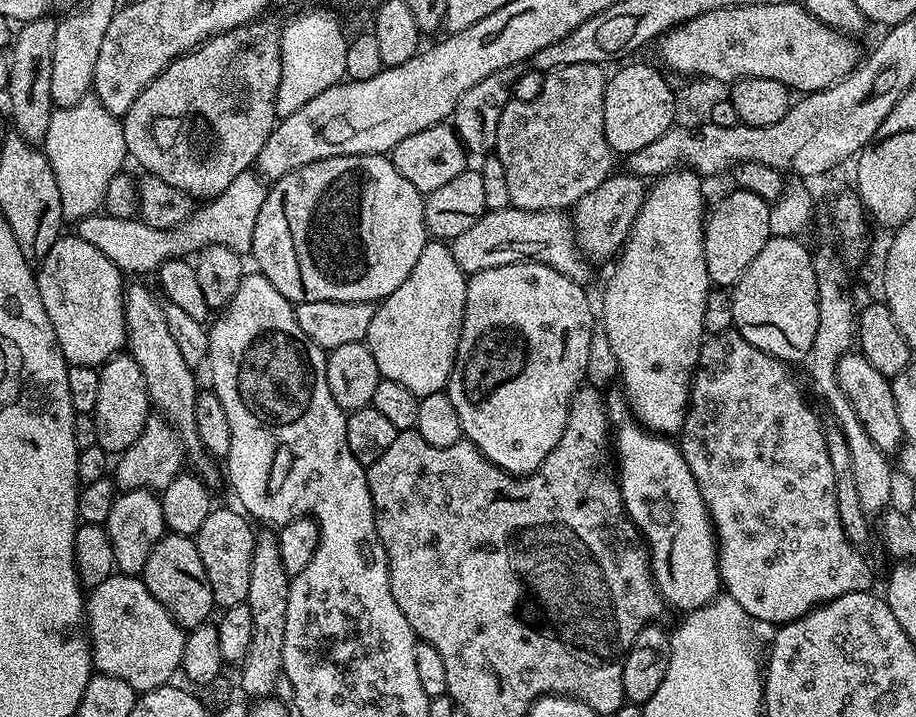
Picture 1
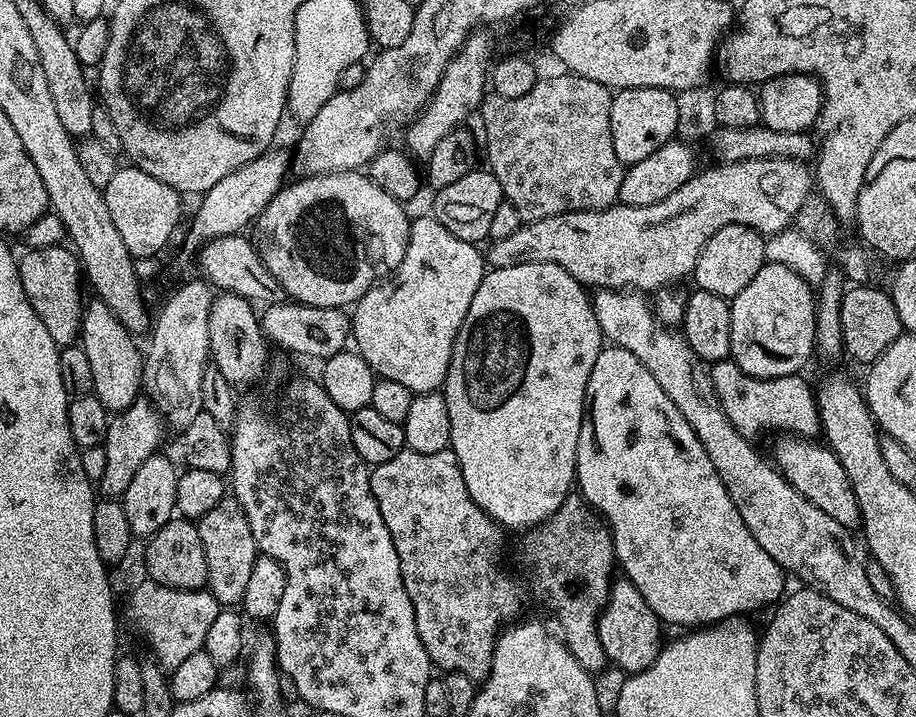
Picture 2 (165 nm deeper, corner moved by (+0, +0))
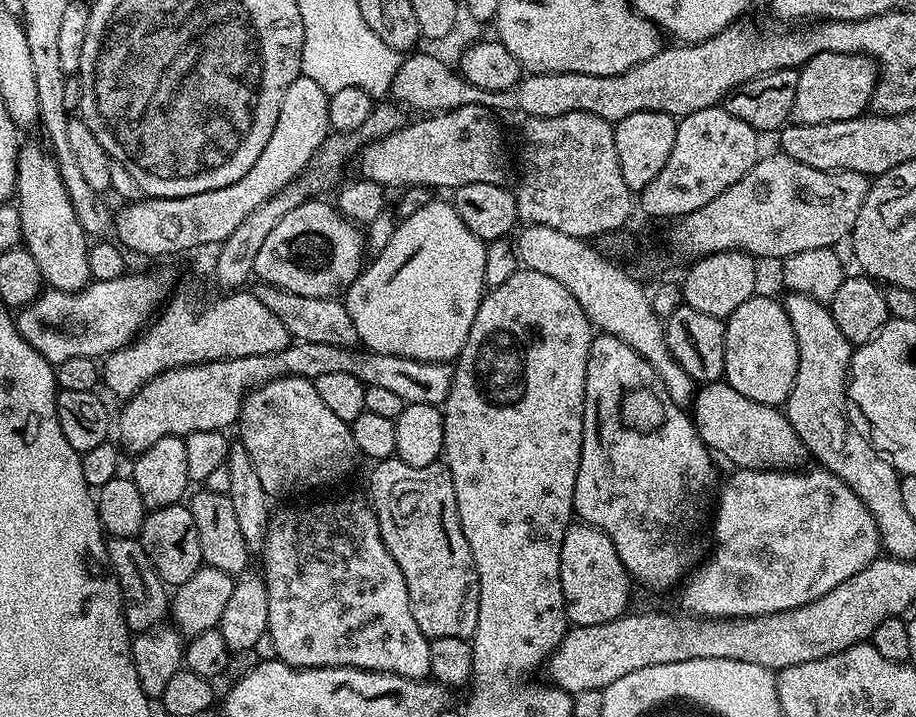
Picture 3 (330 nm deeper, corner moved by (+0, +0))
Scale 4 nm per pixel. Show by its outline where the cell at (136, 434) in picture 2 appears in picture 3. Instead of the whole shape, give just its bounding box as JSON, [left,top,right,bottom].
[118,342,452,454]

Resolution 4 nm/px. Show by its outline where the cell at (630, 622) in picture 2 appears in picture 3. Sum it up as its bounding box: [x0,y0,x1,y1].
[560,522,633,628]

